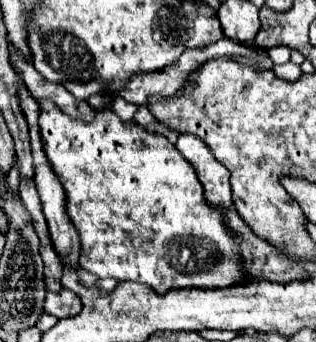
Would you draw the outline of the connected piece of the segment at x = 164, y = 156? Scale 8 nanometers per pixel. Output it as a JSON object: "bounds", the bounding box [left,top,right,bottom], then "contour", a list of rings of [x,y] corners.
{"bounds":[38,100,242,292],"contour":[[[38,100],[40,136],[54,174],[64,184],[66,214],[80,236],[80,266],[98,278],[144,282],[156,292],[172,288],[224,288],[242,282],[238,240],[224,226],[224,210],[204,202],[204,190],[194,168],[162,134],[148,132],[134,120],[120,120],[110,108],[84,122],[64,114],[54,102]]]}

